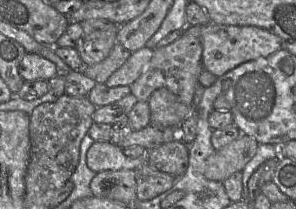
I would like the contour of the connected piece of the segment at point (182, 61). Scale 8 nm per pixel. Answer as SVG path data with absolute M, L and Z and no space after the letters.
M187 25L181 36L171 44L158 47L140 77L130 85L131 93L138 101L147 102L153 92L166 88L185 104L196 108L205 87L199 82L203 72L202 44L199 38L202 26Z

